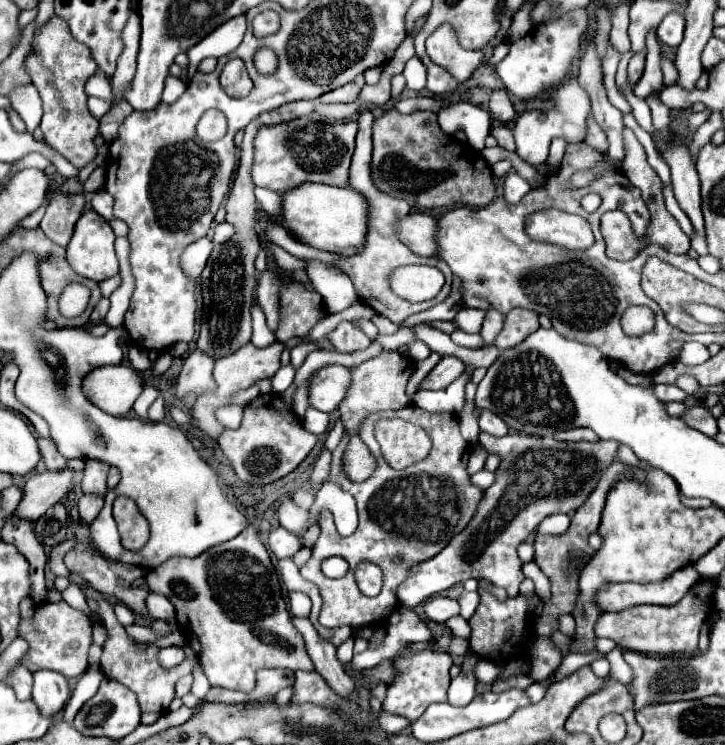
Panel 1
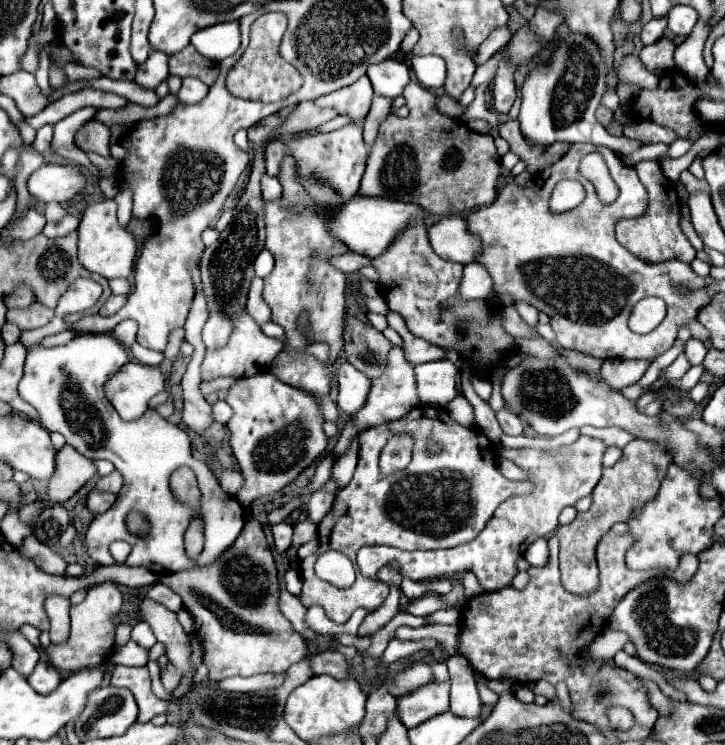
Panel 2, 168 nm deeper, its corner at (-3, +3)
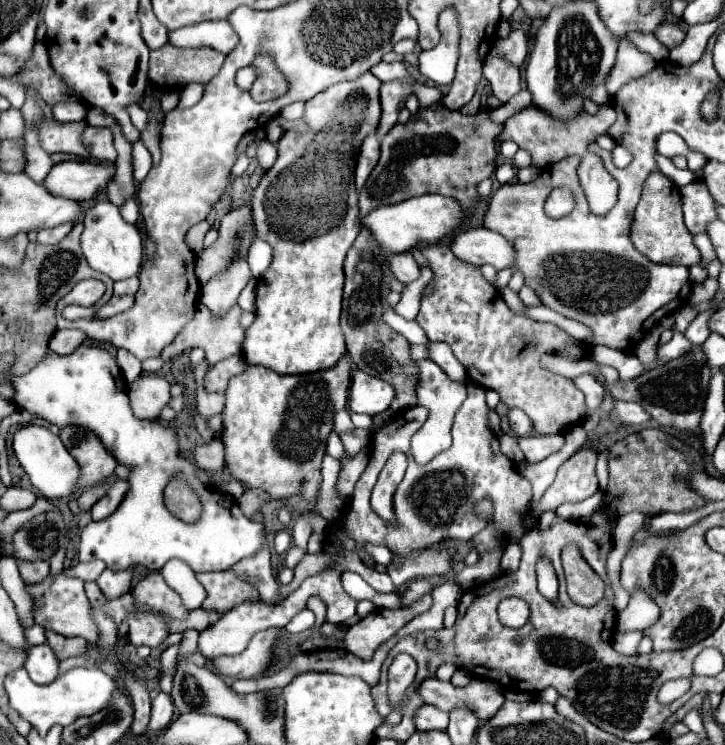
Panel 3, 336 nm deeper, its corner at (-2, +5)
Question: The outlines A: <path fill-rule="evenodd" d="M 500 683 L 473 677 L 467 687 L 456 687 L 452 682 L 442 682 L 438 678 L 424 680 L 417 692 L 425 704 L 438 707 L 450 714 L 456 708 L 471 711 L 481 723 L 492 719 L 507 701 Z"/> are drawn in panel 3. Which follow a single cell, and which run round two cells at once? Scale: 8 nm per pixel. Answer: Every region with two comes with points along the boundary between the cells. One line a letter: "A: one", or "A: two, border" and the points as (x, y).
A: one

